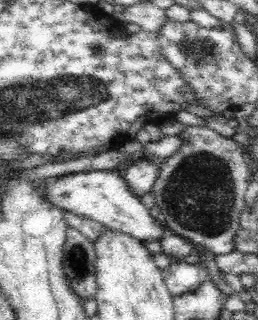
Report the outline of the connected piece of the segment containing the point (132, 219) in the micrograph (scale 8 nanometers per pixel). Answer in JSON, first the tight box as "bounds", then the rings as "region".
{"bounds":[42,170,169,242],"region":[[[117,170],[82,171],[82,173],[72,173],[68,177],[58,177],[42,183],[47,201],[64,213],[88,217],[89,220],[100,223],[106,229],[124,233],[140,242],[158,241],[169,232],[162,220],[158,221],[150,215],[150,209],[142,204],[141,197],[134,194],[122,173]]]}

